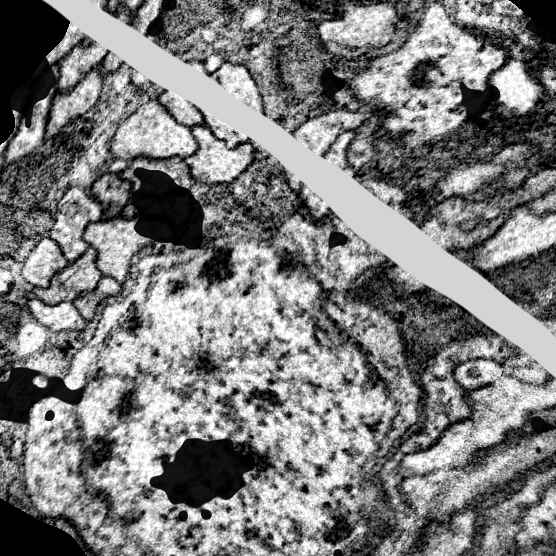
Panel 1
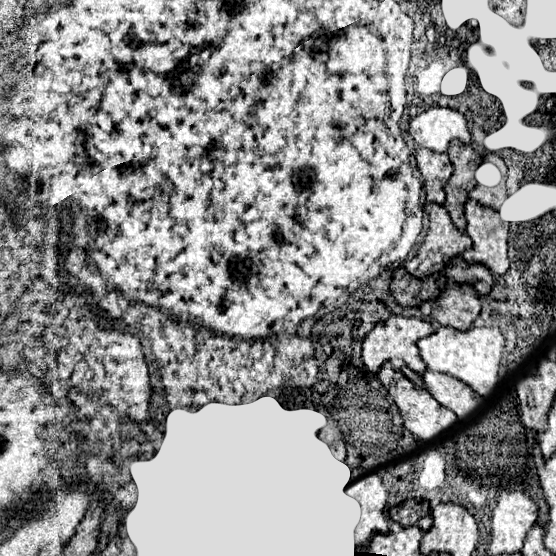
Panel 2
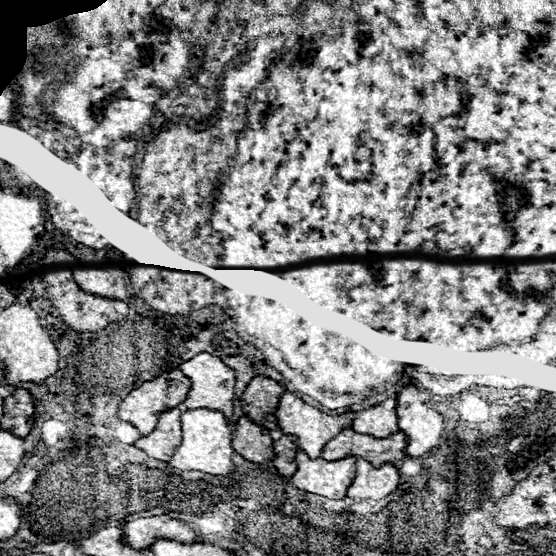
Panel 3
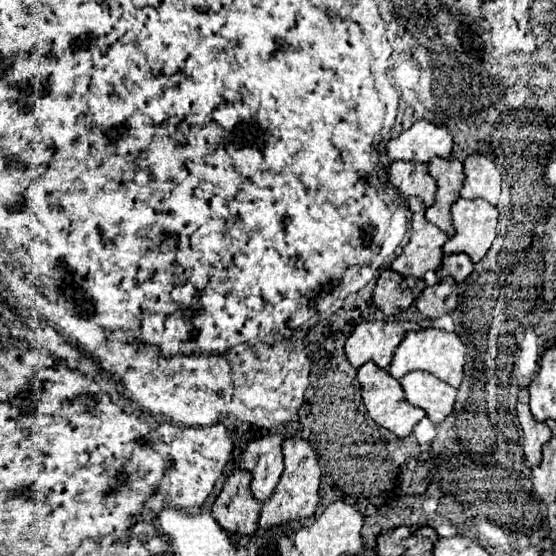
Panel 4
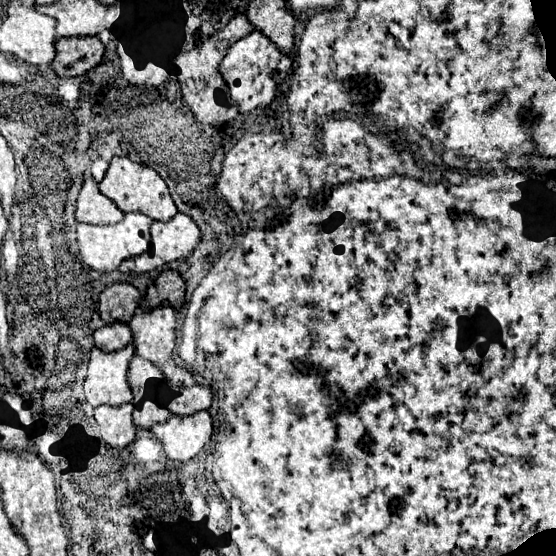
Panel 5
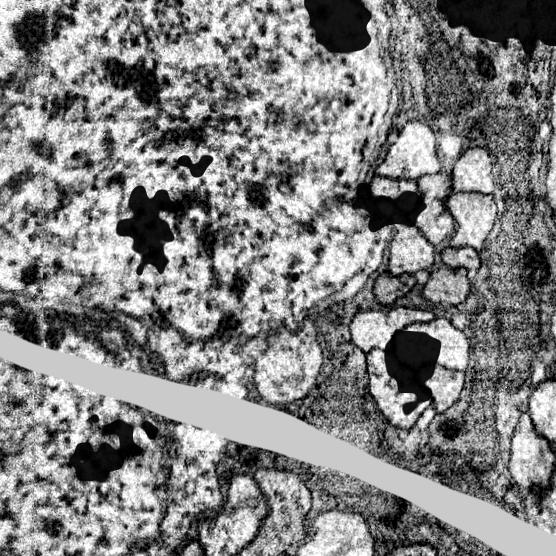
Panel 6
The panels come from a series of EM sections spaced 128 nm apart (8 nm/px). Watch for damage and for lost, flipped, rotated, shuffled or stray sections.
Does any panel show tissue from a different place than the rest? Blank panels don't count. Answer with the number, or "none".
none

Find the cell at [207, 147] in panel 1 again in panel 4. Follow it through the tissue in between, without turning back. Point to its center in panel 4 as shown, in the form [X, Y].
[378, 341]

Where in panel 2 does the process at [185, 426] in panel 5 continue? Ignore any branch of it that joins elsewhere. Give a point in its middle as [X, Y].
[435, 130]

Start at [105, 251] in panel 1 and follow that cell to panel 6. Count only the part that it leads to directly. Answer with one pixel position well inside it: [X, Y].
[411, 253]

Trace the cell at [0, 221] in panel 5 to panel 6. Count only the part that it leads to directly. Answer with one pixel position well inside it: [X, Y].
[549, 406]

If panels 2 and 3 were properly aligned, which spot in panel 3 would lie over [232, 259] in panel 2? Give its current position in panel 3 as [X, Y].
[298, 232]

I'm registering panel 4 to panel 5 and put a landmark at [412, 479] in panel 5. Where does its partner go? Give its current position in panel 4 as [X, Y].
[197, 47]

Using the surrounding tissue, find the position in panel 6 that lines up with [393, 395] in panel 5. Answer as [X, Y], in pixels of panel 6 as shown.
[206, 115]

